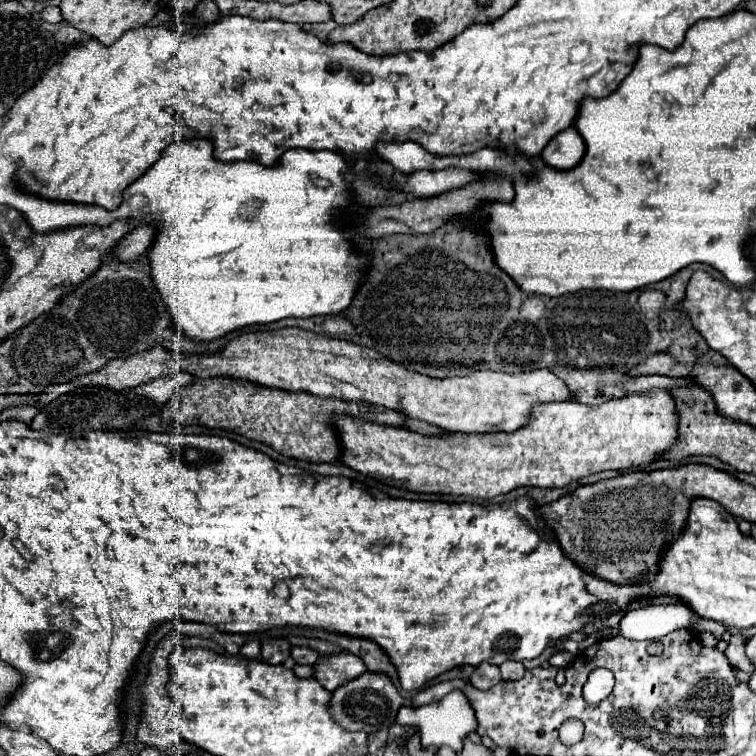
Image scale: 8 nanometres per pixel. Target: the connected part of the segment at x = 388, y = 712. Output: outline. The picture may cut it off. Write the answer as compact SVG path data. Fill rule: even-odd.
M363 672L361 676L333 690L331 702L329 702L329 714L343 730L349 730L349 732L363 730L367 734L373 734L383 728L389 728L395 722L395 714L401 706L403 706L403 698L399 696L397 688L393 686L387 674Z

